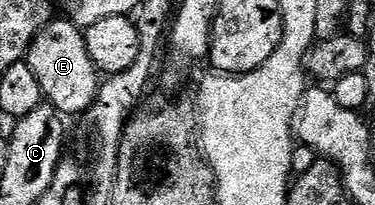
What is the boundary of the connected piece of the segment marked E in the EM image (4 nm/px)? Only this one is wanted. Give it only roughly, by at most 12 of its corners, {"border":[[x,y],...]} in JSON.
{"border":[[53,18],[29,47],[45,100],[83,116],[102,75],[84,31]]}

